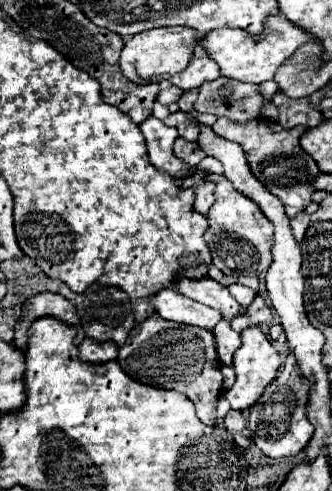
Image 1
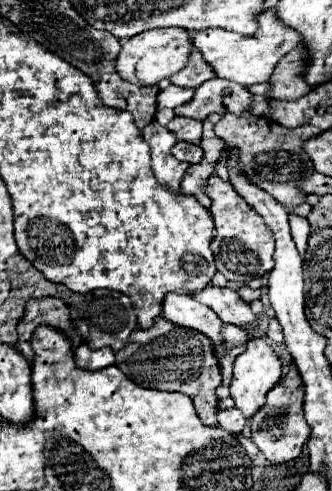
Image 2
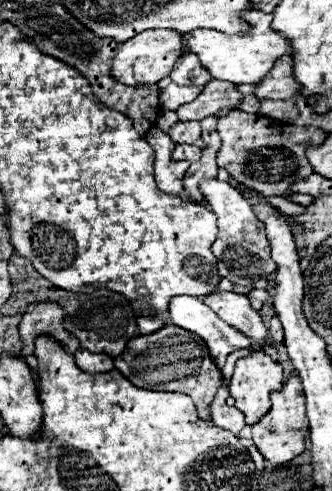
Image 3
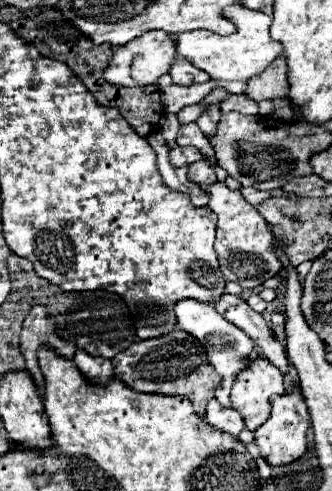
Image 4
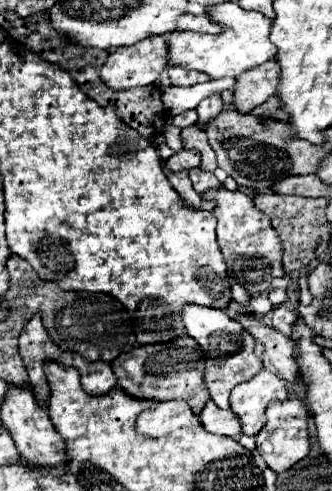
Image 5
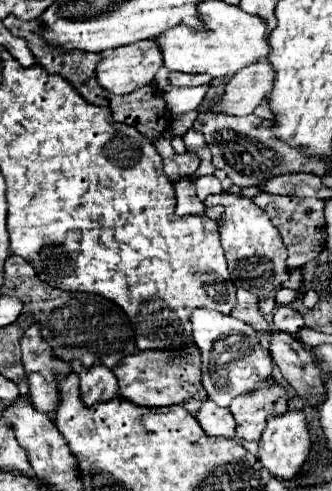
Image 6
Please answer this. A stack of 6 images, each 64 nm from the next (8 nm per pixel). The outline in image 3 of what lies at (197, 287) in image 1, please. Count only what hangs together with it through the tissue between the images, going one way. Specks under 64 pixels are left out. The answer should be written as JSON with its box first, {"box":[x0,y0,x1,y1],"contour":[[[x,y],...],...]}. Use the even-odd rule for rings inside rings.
{"box":[202,292,278,360],"contour":[[[212,292],[210,296],[202,298],[204,304],[208,304],[224,322],[234,326],[236,330],[244,332],[252,342],[262,348],[266,354],[270,354],[274,360],[278,360],[278,352],[272,346],[272,340],[268,338],[266,324],[262,322],[262,316],[252,310],[248,296],[236,294],[236,292]]]}

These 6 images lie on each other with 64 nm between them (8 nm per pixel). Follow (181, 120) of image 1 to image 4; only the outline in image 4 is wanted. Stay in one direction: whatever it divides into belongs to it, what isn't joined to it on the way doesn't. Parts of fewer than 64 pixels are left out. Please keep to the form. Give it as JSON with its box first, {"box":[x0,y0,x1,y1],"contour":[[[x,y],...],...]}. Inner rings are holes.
{"box":[178,124,216,166],"contour":[[[188,124],[188,126],[180,126],[178,132],[178,146],[196,146],[204,158],[212,160],[212,166],[216,166],[216,158],[214,158],[214,148],[208,142],[208,138],[200,132],[200,128],[196,124]]]}

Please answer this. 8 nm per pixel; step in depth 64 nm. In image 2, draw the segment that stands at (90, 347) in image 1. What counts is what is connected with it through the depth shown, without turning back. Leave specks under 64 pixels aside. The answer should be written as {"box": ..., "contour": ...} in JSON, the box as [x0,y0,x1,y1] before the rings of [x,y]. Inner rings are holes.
{"box":[74,344,114,370],"contour":[[[82,344],[74,352],[74,356],[76,356],[76,364],[84,370],[102,370],[102,368],[114,364],[114,352],[110,348],[90,350],[86,344]]]}

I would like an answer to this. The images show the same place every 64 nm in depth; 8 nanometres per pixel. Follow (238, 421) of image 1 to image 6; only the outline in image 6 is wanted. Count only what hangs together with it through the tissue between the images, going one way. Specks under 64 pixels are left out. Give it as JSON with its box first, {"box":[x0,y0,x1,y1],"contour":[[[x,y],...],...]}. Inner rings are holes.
{"box":[196,400,236,438],"contour":[[[206,400],[200,406],[200,410],[196,412],[196,420],[202,426],[202,430],[210,436],[236,438],[236,424],[232,412],[228,408],[220,408],[212,400]]]}

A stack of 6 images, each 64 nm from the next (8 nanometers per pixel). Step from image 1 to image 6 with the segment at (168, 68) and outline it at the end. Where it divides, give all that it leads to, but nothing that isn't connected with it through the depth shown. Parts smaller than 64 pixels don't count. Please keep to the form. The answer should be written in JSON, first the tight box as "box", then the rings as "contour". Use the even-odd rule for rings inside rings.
{"box":[96,40,162,94],"contour":[[[140,40],[130,46],[120,46],[112,52],[106,52],[96,66],[96,78],[100,86],[112,94],[128,94],[152,82],[156,70],[162,66],[162,56],[154,40]]]}

